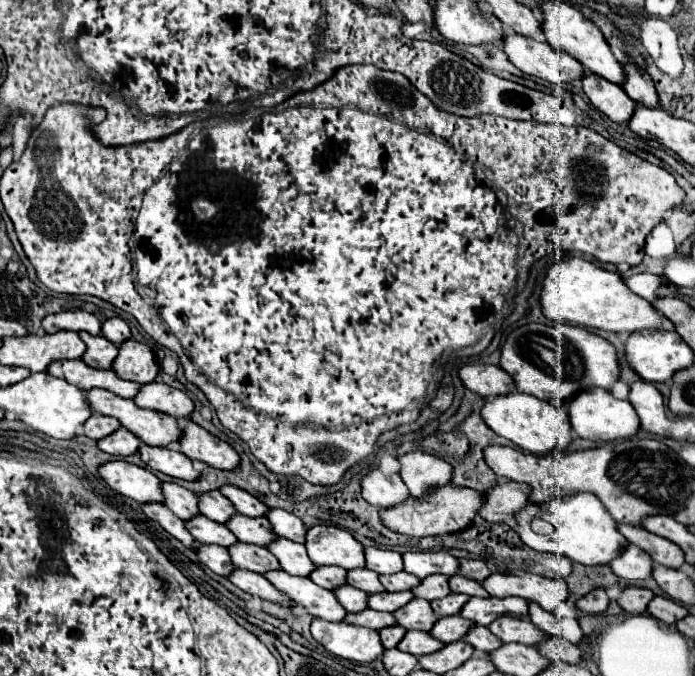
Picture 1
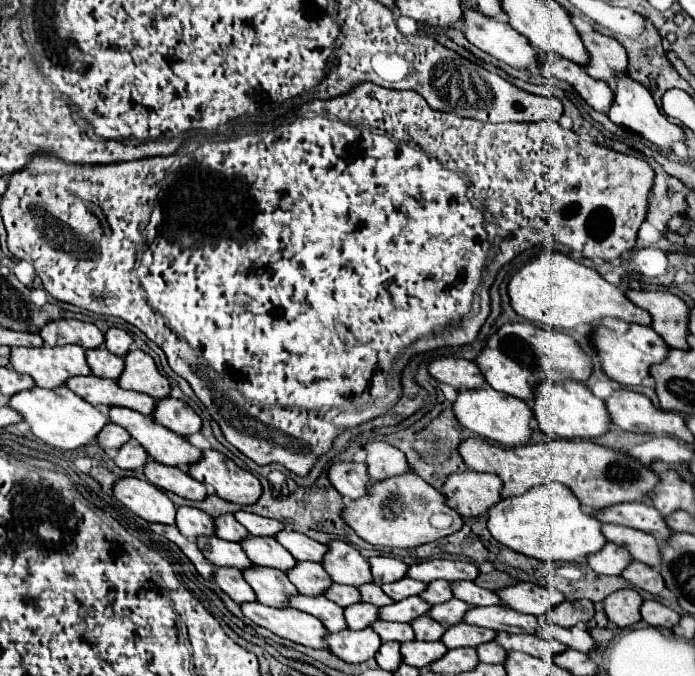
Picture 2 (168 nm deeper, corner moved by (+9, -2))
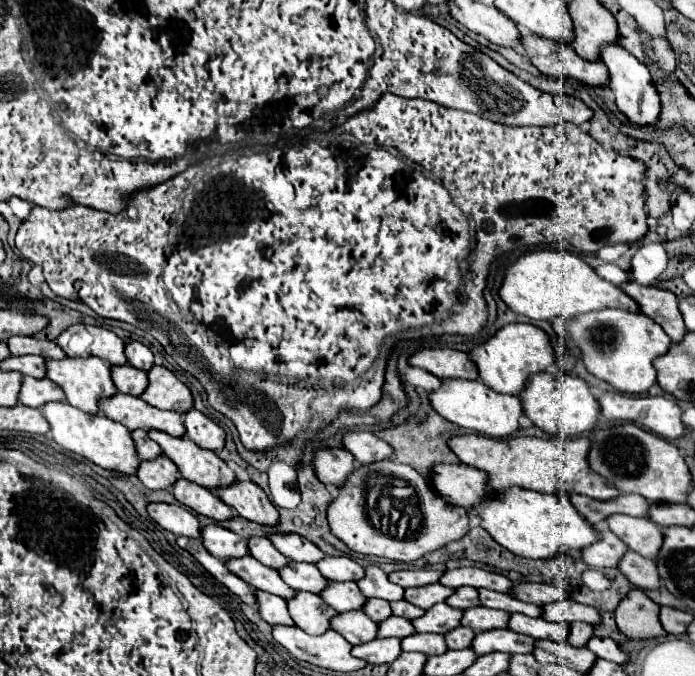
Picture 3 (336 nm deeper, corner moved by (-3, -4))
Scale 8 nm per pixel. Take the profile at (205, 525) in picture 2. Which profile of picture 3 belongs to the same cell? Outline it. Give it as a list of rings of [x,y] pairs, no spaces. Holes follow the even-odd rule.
[[[210,524],[202,530],[202,542],[206,546],[206,550],[220,558],[222,562],[226,560],[232,560],[232,558],[242,558],[242,556],[248,556],[250,550],[248,550],[248,540],[218,526],[218,524]]]

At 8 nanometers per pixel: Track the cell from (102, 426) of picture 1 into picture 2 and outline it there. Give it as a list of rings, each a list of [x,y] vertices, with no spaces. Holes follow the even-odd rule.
[[[106,424],[96,436],[96,442],[100,448],[120,448],[120,444],[128,440],[130,440],[128,432],[118,424]]]

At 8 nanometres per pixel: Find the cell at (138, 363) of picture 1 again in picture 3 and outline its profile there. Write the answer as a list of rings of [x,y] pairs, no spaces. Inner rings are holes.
[[[154,366],[148,372],[150,384],[142,394],[142,400],[160,410],[172,410],[178,414],[186,414],[194,406],[194,398],[186,384],[182,384],[170,370],[164,366]]]

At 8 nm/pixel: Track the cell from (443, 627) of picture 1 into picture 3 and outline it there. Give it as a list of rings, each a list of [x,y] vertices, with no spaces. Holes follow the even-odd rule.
[[[488,630],[476,634],[476,642],[472,648],[476,654],[488,652],[508,652],[508,654],[532,654],[536,638],[512,632],[512,630]]]

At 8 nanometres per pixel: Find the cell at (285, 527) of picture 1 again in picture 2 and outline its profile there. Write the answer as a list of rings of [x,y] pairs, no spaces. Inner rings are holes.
[[[280,530],[276,534],[276,540],[296,558],[296,560],[312,560],[312,562],[320,562],[324,552],[326,552],[326,546],[300,534],[300,532],[294,532],[294,530]]]

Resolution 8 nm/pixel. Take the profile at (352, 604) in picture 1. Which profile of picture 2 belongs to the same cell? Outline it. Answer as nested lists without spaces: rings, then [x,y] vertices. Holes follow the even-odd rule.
[[[356,602],[356,604],[350,604],[344,608],[344,618],[352,630],[362,630],[362,628],[368,628],[372,624],[372,620],[378,620],[376,612],[378,612],[378,608],[374,608],[372,604]]]

